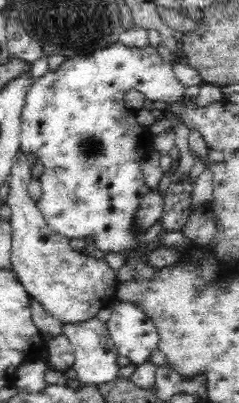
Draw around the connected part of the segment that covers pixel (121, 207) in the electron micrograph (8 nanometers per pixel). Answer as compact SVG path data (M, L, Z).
M118 41L87 56L65 58L56 70L47 71L43 76L35 78L22 108L20 151L35 154L42 162L42 195L36 205L46 223L62 239L84 239L91 236L95 248L105 254L121 253L125 256L123 264L130 264L134 271L132 279L137 282L150 281L161 270L146 263L150 253L147 251L149 247L142 240L146 230L140 228L135 221L141 199L149 192L141 163L152 152L153 136L137 123L137 111L126 107L124 96L130 90L135 90L145 95L149 104L156 100L167 104L181 100L185 87L175 78L172 65L165 63L159 52L150 45L137 48L125 46Z

